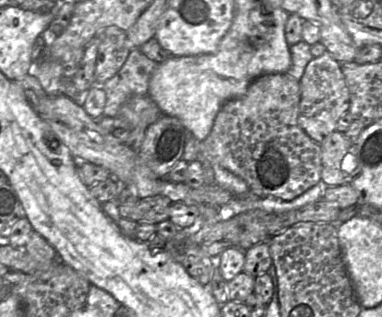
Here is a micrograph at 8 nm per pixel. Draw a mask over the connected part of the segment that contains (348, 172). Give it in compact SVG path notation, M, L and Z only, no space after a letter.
M330 133L321 147L321 180L328 186L350 184L360 173L357 144L353 144L343 133Z

